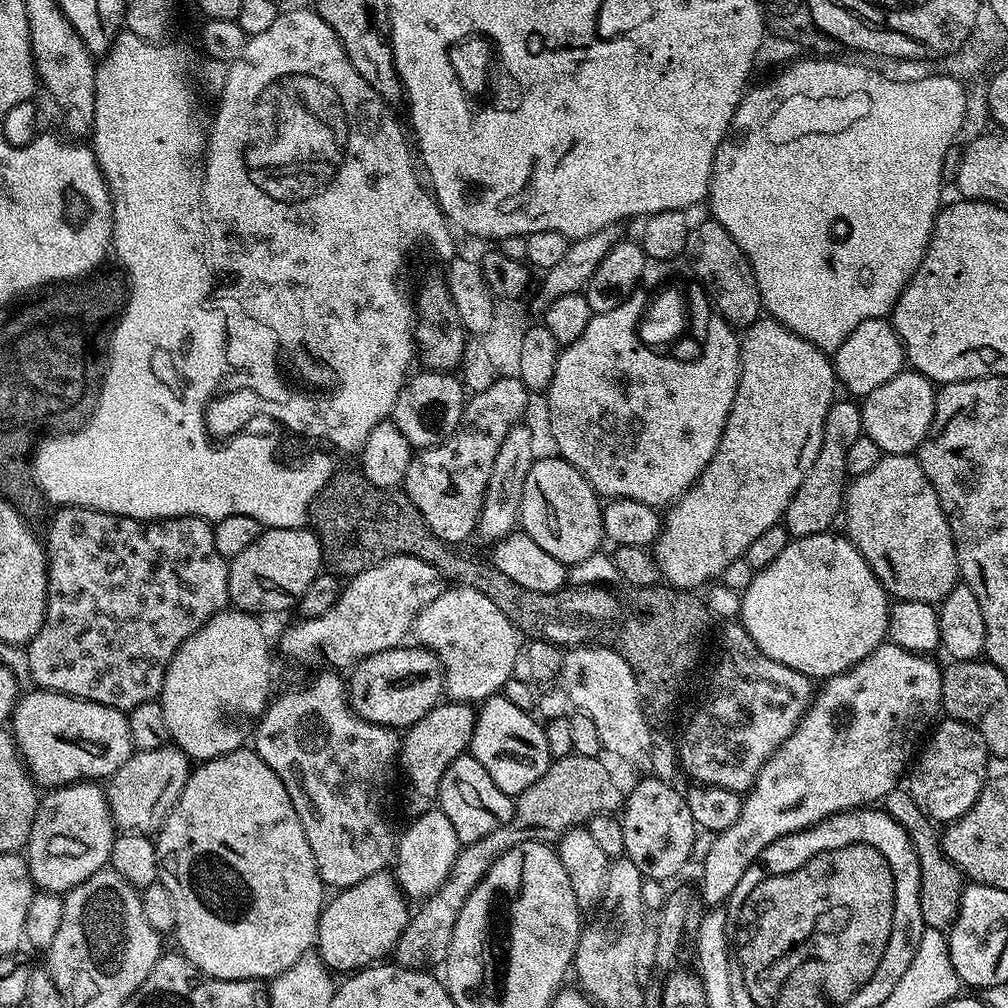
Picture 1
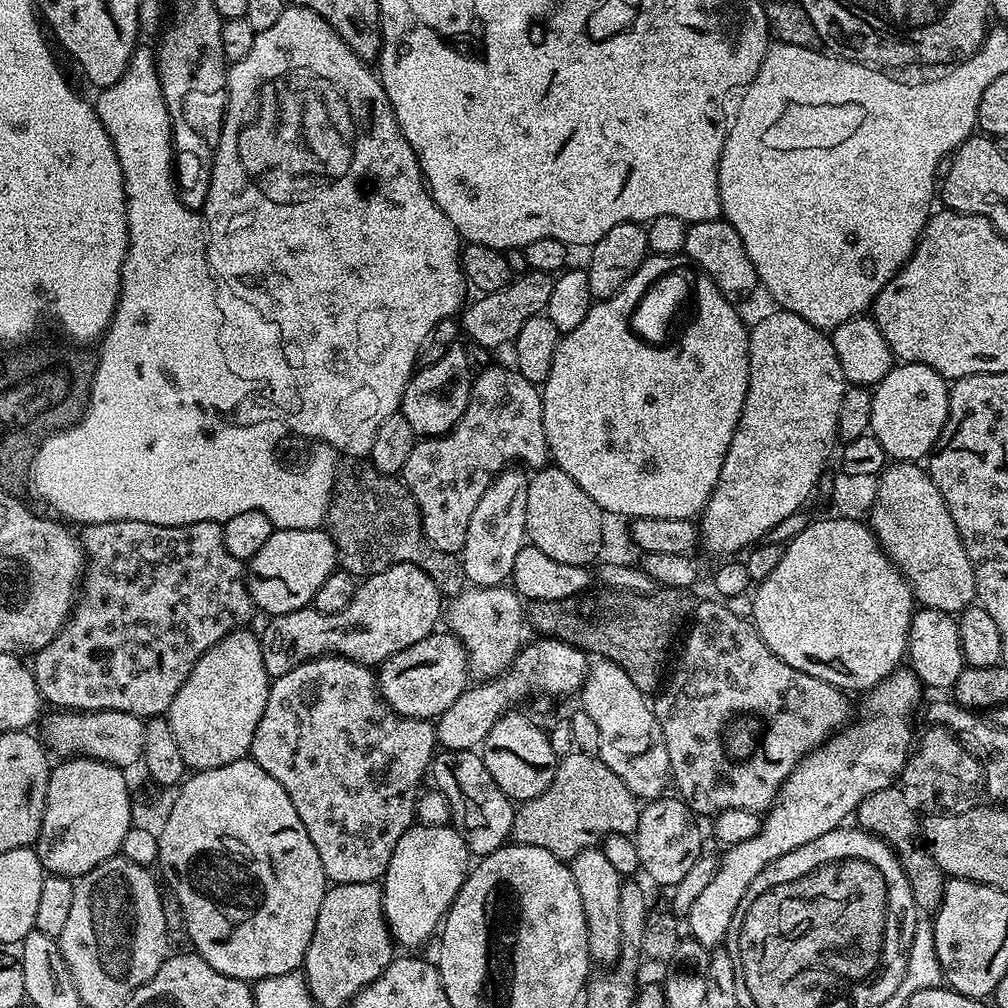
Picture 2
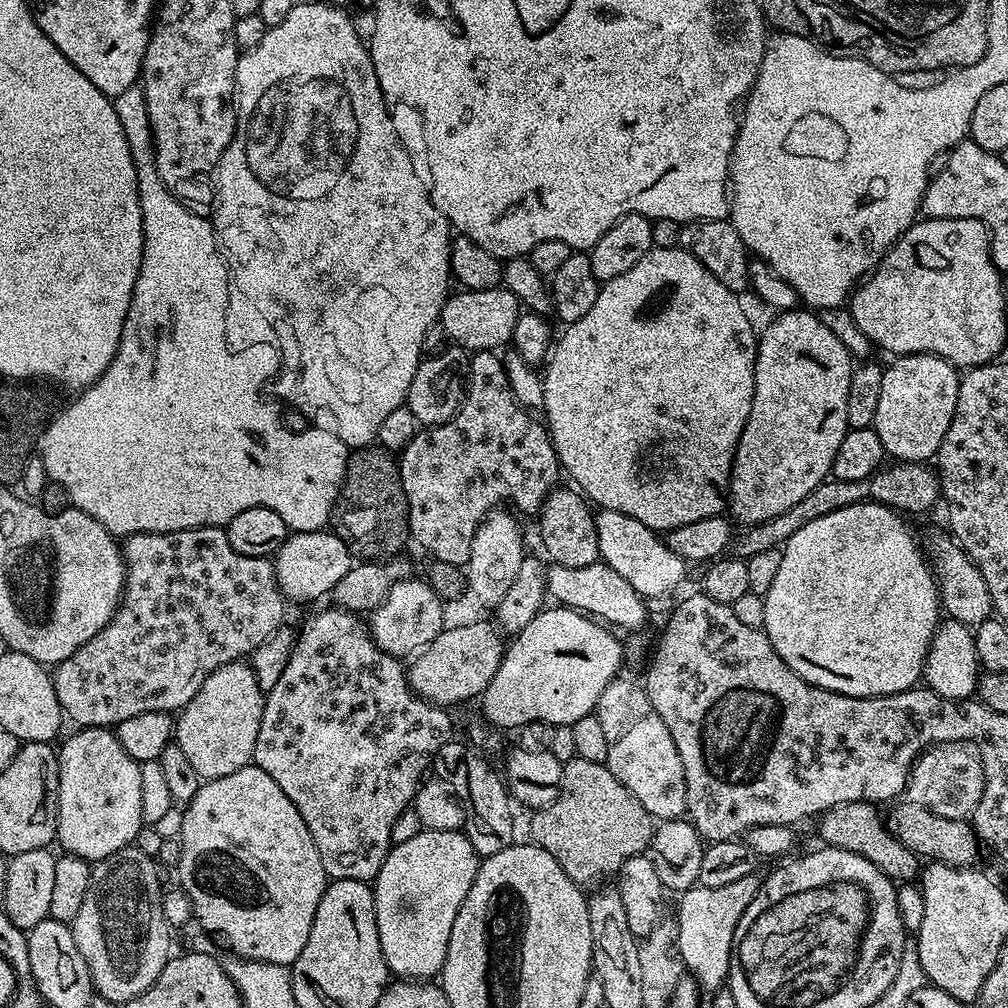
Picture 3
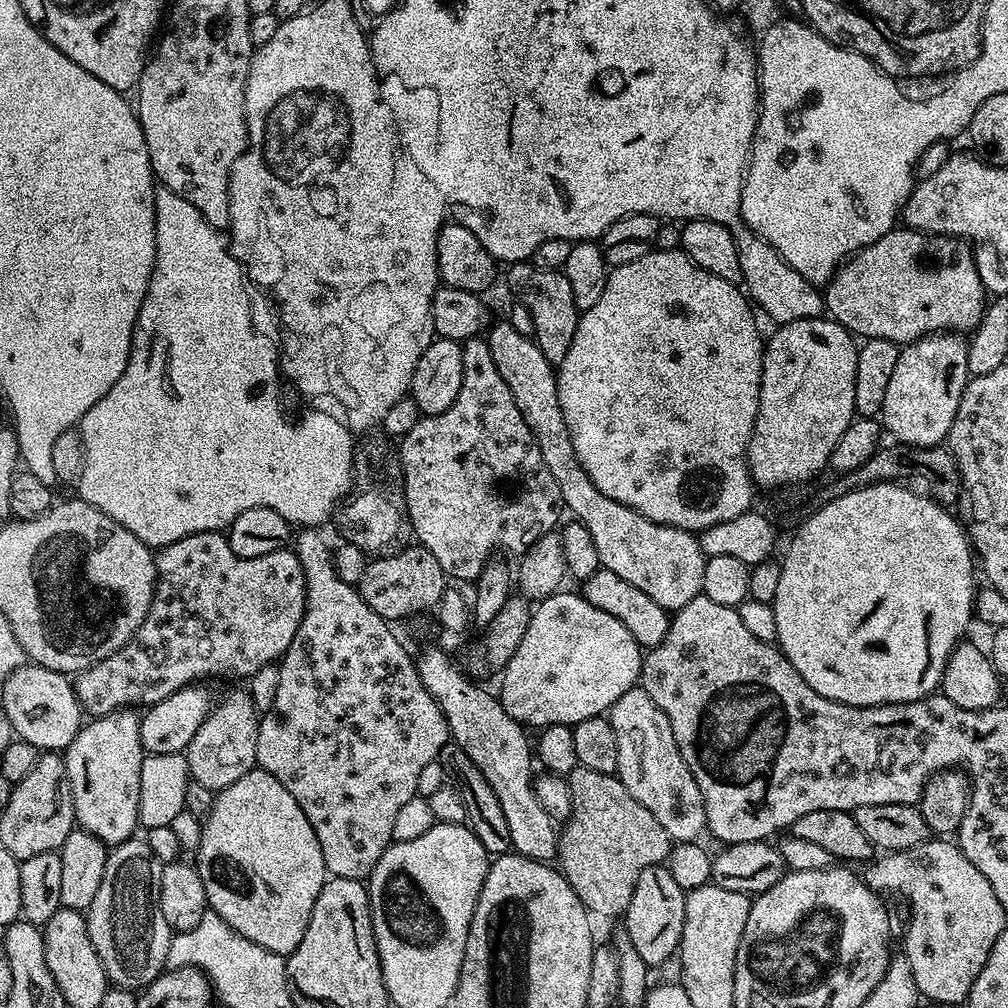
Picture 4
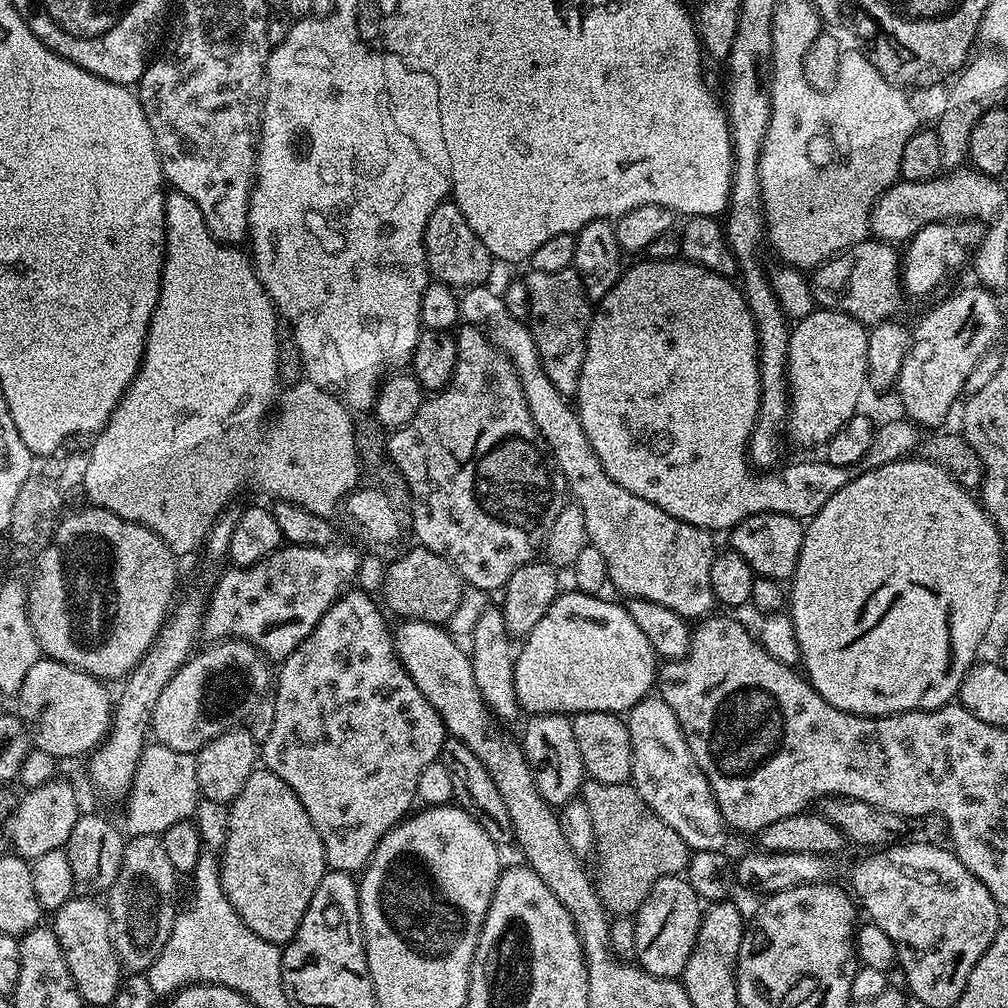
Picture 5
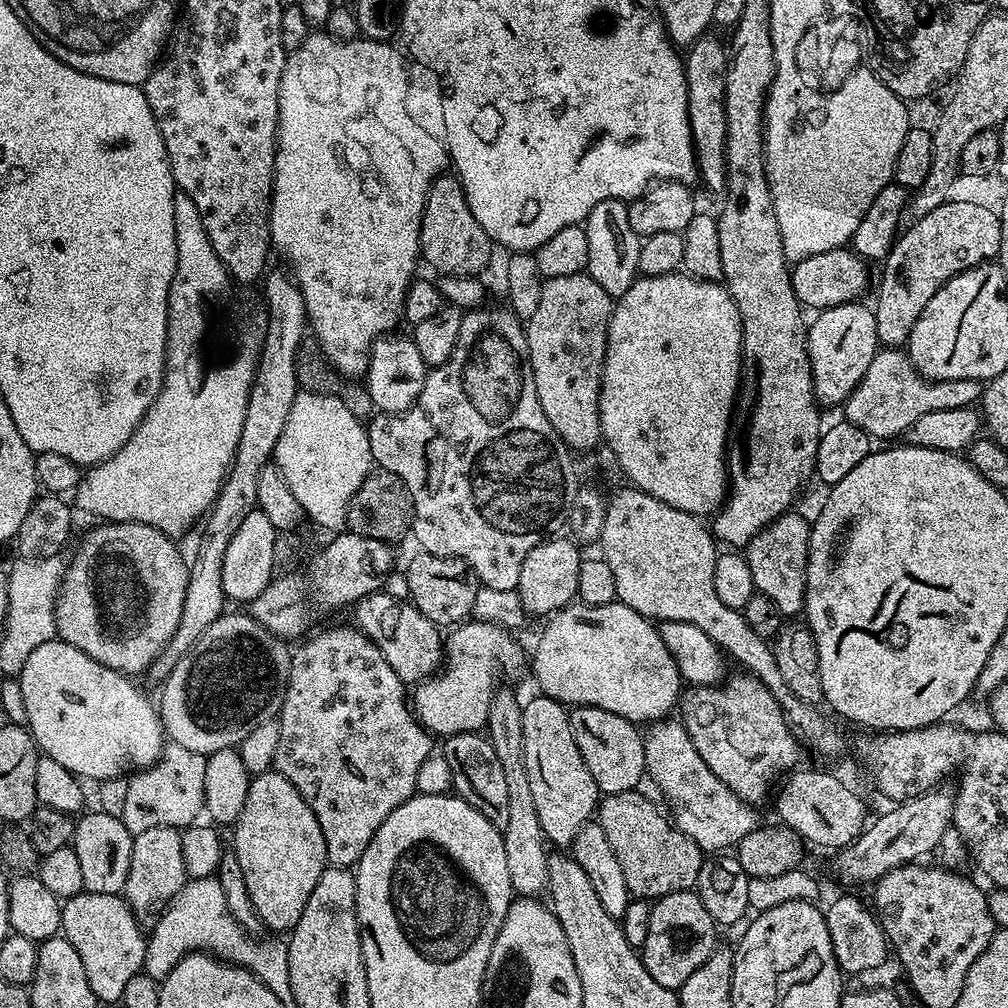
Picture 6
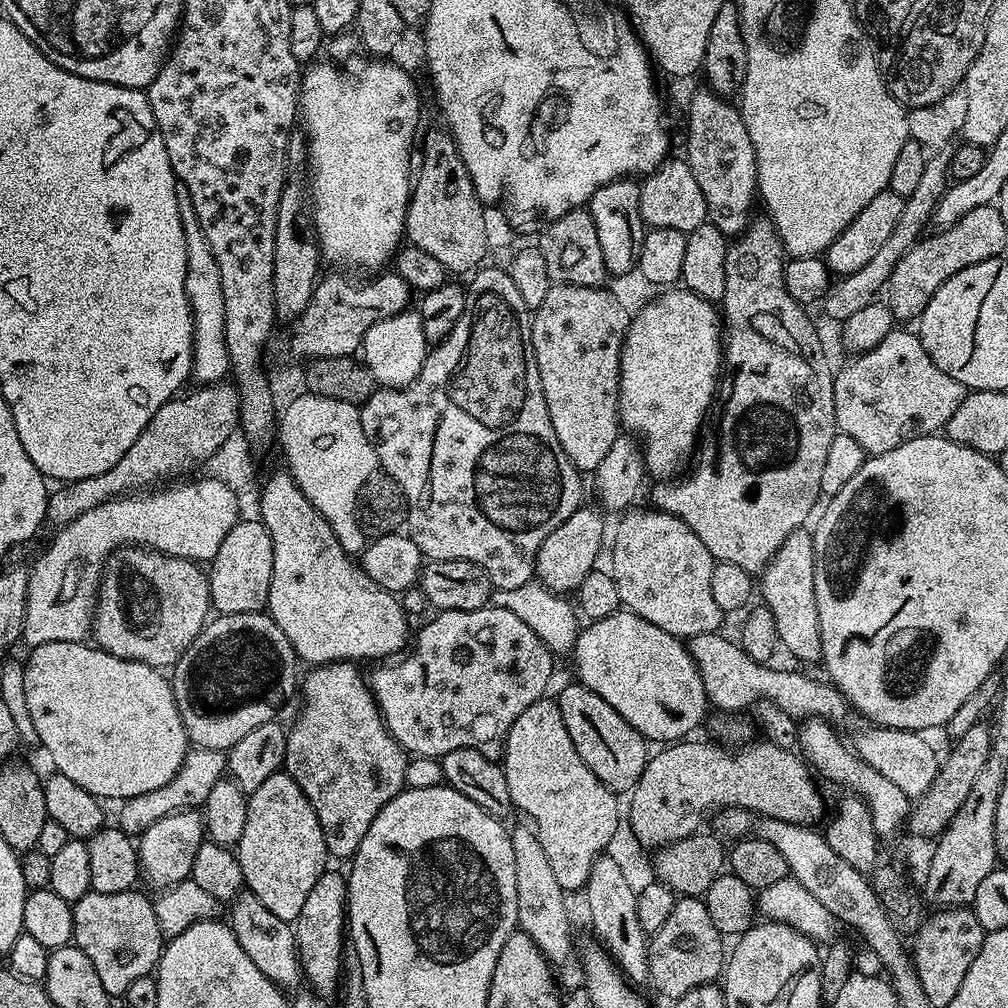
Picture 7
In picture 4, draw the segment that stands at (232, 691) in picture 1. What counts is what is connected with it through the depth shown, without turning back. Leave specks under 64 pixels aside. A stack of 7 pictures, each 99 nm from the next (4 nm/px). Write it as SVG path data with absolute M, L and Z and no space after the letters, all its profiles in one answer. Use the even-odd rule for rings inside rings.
M247 691L232 692L224 701L217 703L209 712L207 718L198 726L198 734L188 743L186 755L188 757L188 775L195 783L206 786L213 794L220 789L230 786L230 782L238 782L242 774L252 771L257 767L256 743L258 742L258 730L260 729L260 716L256 711L254 702Z

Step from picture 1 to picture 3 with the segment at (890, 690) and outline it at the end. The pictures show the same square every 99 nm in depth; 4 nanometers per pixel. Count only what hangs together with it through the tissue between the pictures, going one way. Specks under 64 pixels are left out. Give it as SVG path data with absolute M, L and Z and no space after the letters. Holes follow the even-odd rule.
M751 874L716 889L701 886L690 888L679 897L680 905L676 908L677 928L674 929L675 951L687 975L695 979L705 993L715 994L725 987L732 961L734 930L742 914L746 914L746 906L754 902L760 881L759 875Z

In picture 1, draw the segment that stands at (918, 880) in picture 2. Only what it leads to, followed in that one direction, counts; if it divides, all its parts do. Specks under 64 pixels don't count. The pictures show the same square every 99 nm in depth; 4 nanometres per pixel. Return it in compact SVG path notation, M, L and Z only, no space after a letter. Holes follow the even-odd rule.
M897 786L889 790L884 795L882 808L890 818L894 818L898 822L898 826L902 826L902 830L906 830L916 851L920 867L920 909L924 927L941 930L951 928L960 909L960 899L966 887L966 877L960 869L953 866L948 855L944 853L942 836L937 825L919 808L909 789L904 786Z

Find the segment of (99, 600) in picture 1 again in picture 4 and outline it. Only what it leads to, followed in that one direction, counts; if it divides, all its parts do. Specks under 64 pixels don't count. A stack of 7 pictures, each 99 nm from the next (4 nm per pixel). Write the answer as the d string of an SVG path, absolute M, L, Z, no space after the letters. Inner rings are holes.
M218 531L195 532L186 538L180 538L178 542L170 542L170 546L159 549L155 553L155 557L156 592L152 596L152 605L142 622L142 626L138 626L138 630L130 638L130 642L126 642L126 646L122 646L117 652L110 654L110 658L90 666L85 672L79 673L75 677L76 697L81 709L89 717L105 716L111 712L117 712L119 708L136 710L141 707L139 704L144 704L143 706L157 704L162 702L162 698L170 698L170 694L174 694L178 690L199 685L204 682L207 676L244 676L243 678L250 678L258 670L262 670L262 666L276 664L283 657L284 652L290 646L290 642L294 642L294 634L298 634L298 626L302 622L302 614L304 613L304 571L295 551L279 548L274 550L274 554L262 554L262 558L242 558L238 554L234 554L234 550L230 550L227 535L223 531Z

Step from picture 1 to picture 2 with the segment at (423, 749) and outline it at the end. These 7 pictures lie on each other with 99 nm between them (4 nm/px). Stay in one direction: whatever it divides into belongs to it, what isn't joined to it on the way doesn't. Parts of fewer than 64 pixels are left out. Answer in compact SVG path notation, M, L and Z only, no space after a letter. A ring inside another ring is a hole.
M536 638L533 644L525 643L521 647L520 653L512 659L512 665L509 666L507 672L503 672L494 680L476 682L465 688L463 694L458 698L458 702L454 702L454 706L450 706L450 710L446 710L438 717L435 726L439 747L444 750L449 748L475 749L477 746L483 745L490 730L494 730L494 722L498 722L498 718L505 712L520 706L520 703L531 692L545 692L548 696L568 696L571 692L572 695L579 693L584 682L584 675L588 673L589 667L589 657L572 644L551 638Z

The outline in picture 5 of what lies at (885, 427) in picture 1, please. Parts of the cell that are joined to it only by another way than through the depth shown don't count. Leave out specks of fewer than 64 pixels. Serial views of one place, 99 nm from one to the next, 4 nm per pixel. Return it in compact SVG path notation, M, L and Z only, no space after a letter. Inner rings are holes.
M983 286L964 288L953 296L936 304L920 320L920 325L912 328L912 345L902 362L900 376L896 379L895 391L900 392L900 404L904 407L903 415L919 424L921 429L936 430L948 416L948 411L957 404L964 392L966 378L970 378L970 370L978 366L978 362L987 352L993 351L996 339L1000 336L1000 308L991 291Z

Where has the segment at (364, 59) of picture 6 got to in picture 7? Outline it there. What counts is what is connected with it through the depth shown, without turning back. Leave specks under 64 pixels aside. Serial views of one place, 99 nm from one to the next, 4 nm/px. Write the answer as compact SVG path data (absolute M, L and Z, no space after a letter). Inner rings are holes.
M376 58L361 70L360 76L351 76L343 72L343 67L335 63L320 64L316 62L303 73L300 81L300 94L298 97L298 112L302 117L302 128L306 133L306 165L312 175L312 188L310 184L310 207L312 209L312 226L316 229L316 238L320 242L320 255L325 261L332 264L341 264L344 268L361 268L361 273L376 274L387 269L393 263L394 257L402 247L406 236L404 223L408 213L408 200L412 197L414 183L414 160L412 164L412 143L416 140L416 131L421 127L422 120L412 120L412 108L422 108L422 100L404 100L404 104L392 104L388 96L422 96L421 89L416 85L416 80L404 68L399 68L388 58Z

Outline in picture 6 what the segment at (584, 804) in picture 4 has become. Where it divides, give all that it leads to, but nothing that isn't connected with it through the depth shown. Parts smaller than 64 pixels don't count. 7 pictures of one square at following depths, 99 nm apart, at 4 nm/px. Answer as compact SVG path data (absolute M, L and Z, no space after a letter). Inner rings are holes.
M633 790L622 794L610 794L604 796L598 804L598 823L602 830L606 830L606 838L626 874L629 893L641 900L655 902L666 894L693 891L698 882L700 868L706 859L705 853L698 846L698 842L694 842L694 838L682 834L682 830L670 822L667 815L664 817L642 793L643 791Z

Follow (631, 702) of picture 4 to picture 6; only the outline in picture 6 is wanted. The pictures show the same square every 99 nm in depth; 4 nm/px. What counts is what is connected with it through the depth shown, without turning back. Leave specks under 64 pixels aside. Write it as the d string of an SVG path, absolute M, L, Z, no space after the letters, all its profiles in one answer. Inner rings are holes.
M665 718L649 723L643 738L647 779L656 783L657 790L672 807L671 815L676 827L682 830L682 834L694 838L705 853L723 853L758 827L757 809L738 798L738 794L734 794L708 769L698 750L694 750L694 742L679 719Z

